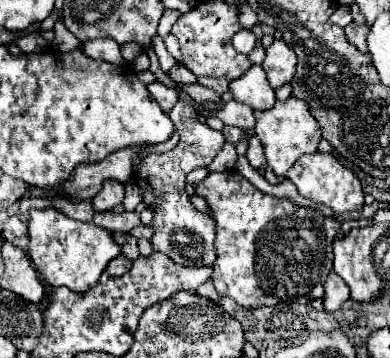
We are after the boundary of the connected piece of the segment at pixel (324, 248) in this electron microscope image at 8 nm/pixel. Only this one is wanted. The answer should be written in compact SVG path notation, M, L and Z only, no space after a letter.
M238 171L210 173L202 183L194 185L196 195L204 197L216 221L216 261L214 287L220 295L232 297L244 309L256 309L278 303L312 303L324 297L324 281L332 271L332 241L338 235L338 221L324 217L310 207L298 207L290 199L278 199L258 191Z

